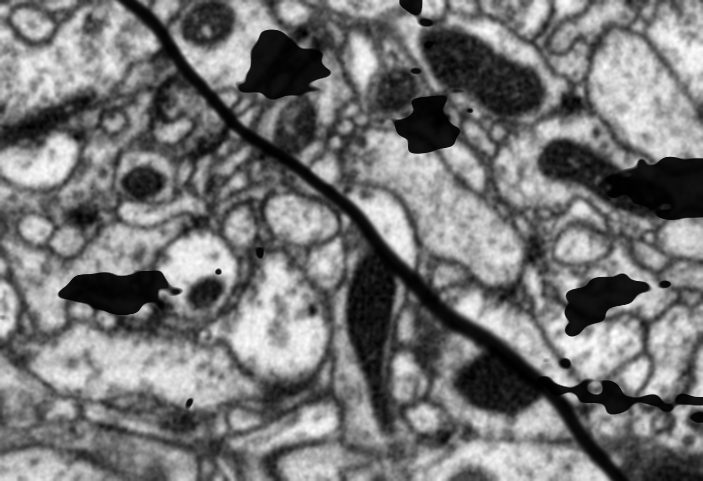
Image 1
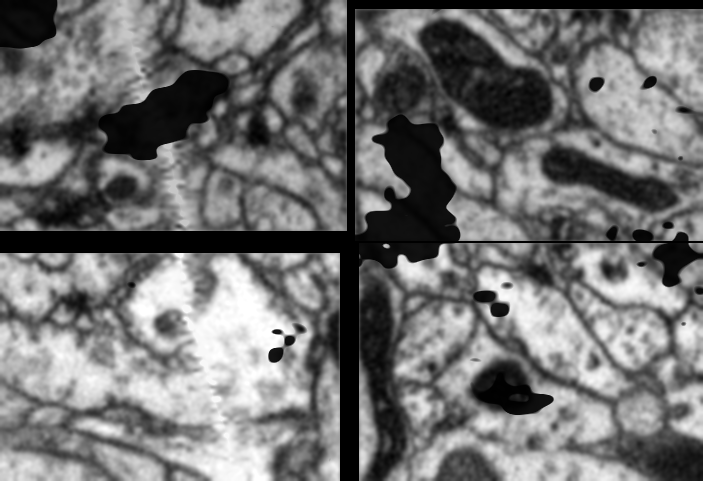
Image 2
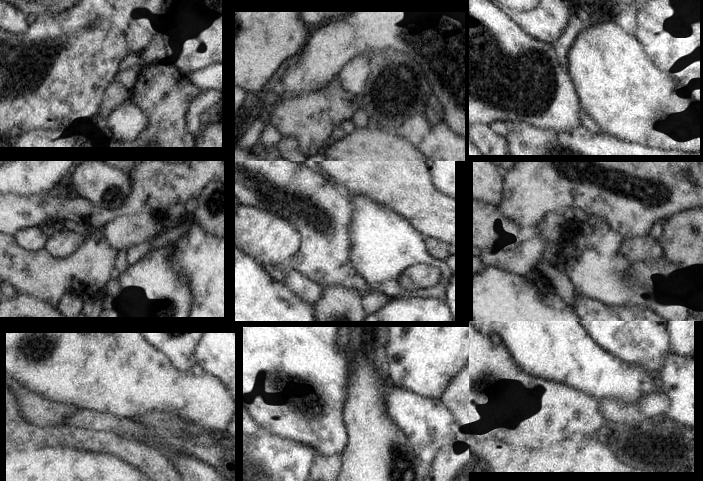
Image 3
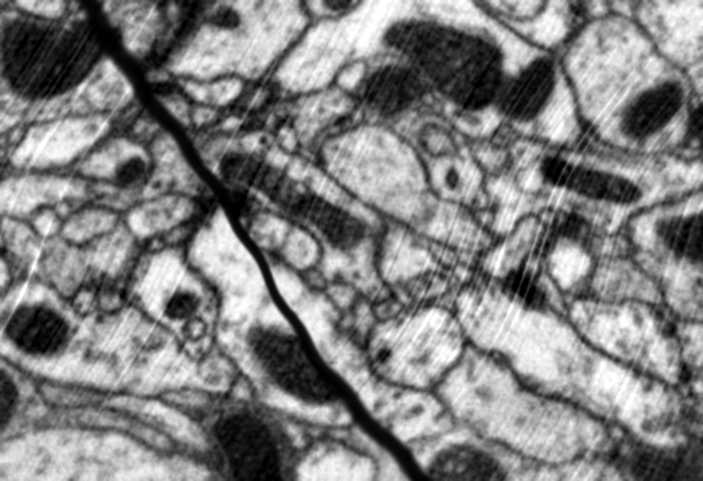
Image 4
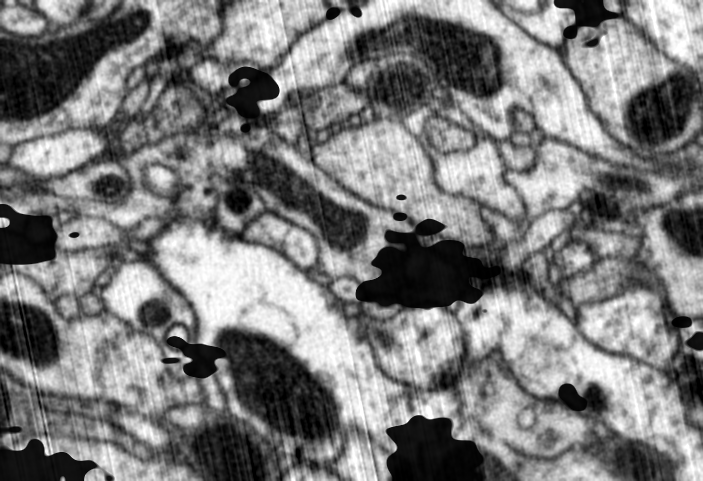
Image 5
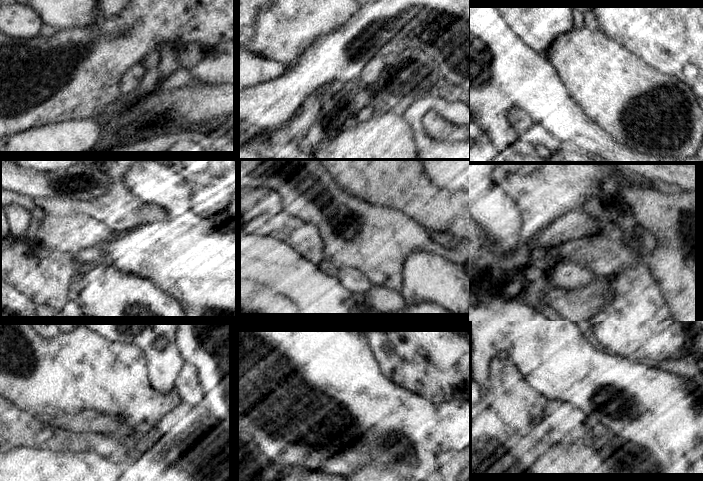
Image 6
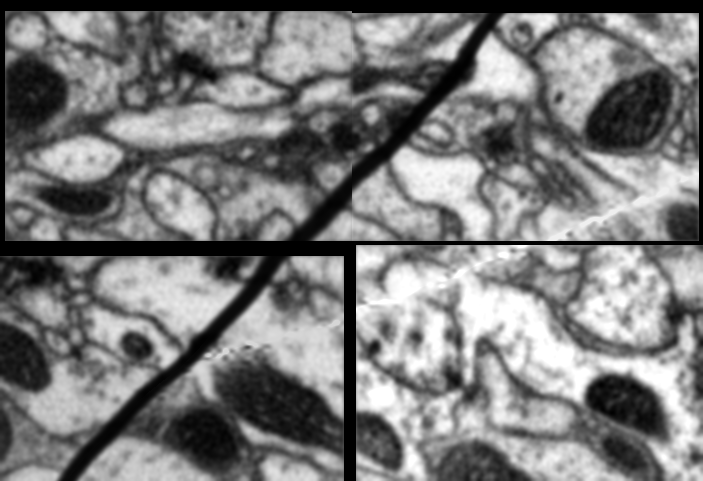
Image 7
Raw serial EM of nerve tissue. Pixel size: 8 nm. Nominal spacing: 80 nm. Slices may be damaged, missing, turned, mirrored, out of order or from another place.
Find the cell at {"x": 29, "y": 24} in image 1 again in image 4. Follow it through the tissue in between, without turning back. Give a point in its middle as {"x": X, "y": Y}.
{"x": 33, "y": 0}

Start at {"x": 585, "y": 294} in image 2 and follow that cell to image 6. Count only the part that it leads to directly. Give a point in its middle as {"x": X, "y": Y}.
{"x": 646, "y": 322}

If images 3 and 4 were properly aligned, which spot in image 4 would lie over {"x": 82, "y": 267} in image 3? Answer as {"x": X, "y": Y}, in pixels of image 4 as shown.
{"x": 99, "y": 257}

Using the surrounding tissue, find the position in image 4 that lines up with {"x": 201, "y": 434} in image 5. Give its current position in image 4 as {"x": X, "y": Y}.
{"x": 216, "y": 415}

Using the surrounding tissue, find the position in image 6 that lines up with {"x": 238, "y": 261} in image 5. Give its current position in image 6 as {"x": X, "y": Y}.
{"x": 246, "y": 251}

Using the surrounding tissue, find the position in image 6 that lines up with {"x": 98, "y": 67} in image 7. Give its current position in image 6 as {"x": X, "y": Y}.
{"x": 86, "y": 54}

